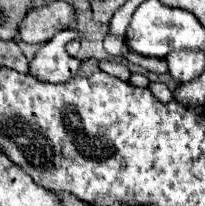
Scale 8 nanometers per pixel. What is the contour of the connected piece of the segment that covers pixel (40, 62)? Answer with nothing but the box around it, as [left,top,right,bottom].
[29,30,81,82]

